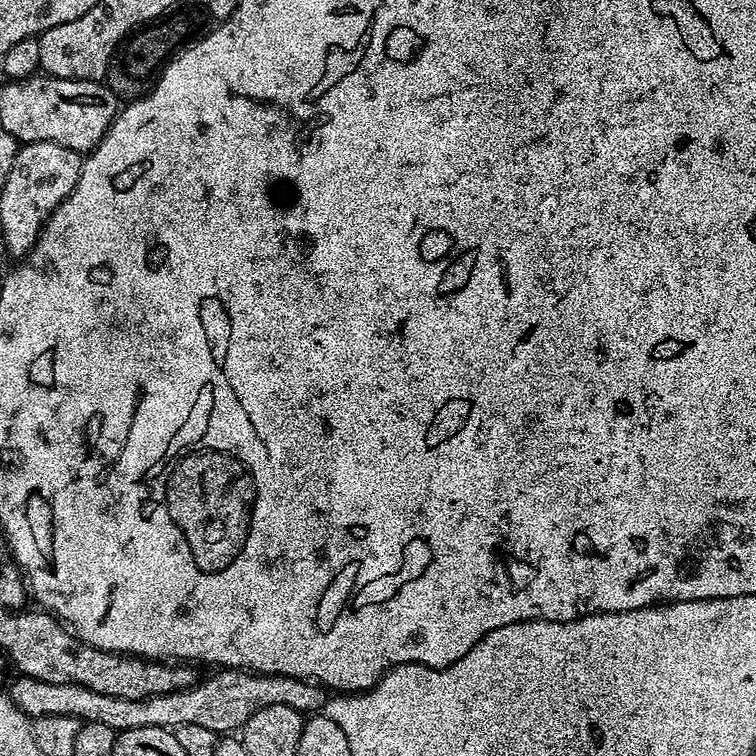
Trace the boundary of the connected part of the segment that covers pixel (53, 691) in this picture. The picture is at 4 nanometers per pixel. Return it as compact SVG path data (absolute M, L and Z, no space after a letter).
M225 668L217 673L217 676L212 676L209 680L201 679L190 688L167 692L164 696L147 696L145 700L114 698L110 694L98 694L98 690L77 684L47 684L32 676L21 675L15 677L10 695L18 710L29 718L66 714L86 724L110 726L118 734L146 726L171 726L173 729L178 726L206 726L206 730L217 734L232 734L243 729L245 722L266 706L290 706L305 714L316 714L326 703L325 689L311 680L289 676L261 676L251 670L239 668Z

